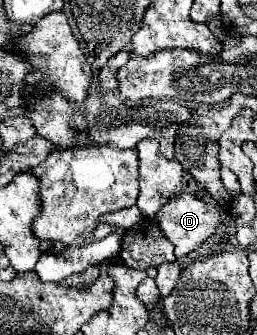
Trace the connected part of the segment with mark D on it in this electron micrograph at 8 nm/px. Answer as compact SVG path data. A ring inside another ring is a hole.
M183 193L175 199L171 199L167 205L161 207L161 211L157 213L157 221L161 231L165 233L165 237L175 245L175 257L181 259L185 255L189 255L191 251L195 251L207 237L211 237L217 229L217 221L225 219L225 211L219 209L217 205L207 205L205 201L197 199L195 195Z

